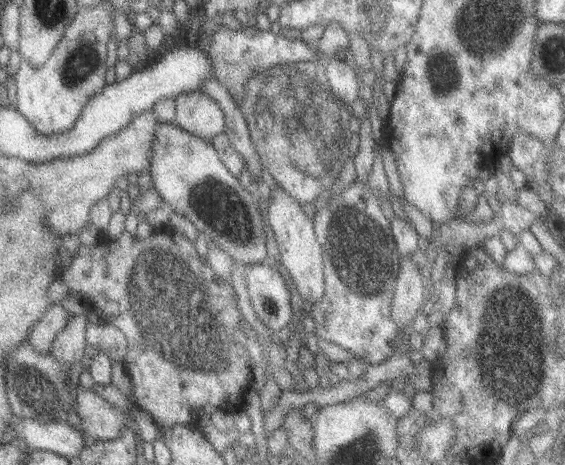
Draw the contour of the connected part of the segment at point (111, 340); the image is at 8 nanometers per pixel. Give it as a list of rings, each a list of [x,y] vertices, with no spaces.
[[[86,322],[84,326],[86,347],[98,349],[106,356],[122,363],[126,353],[126,340],[113,325],[102,323],[93,324]]]

